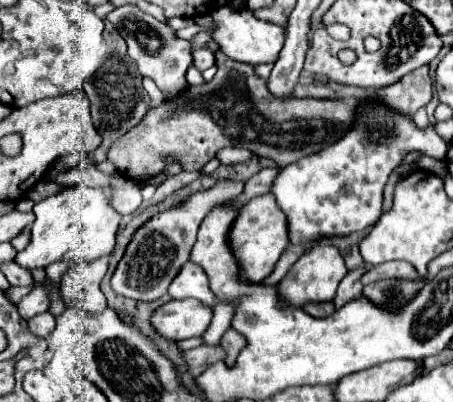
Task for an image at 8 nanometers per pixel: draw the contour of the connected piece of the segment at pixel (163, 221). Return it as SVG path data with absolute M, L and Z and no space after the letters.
M218 180L216 186L204 192L192 194L182 206L166 210L156 214L152 220L148 220L132 238L128 244L128 250L124 258L120 260L114 276L112 276L112 288L114 292L132 298L136 302L152 302L158 300L168 292L170 282L176 278L180 268L190 260L192 246L196 242L196 232L208 210L216 206L218 202L226 202L242 194L244 182L232 182L232 180Z

